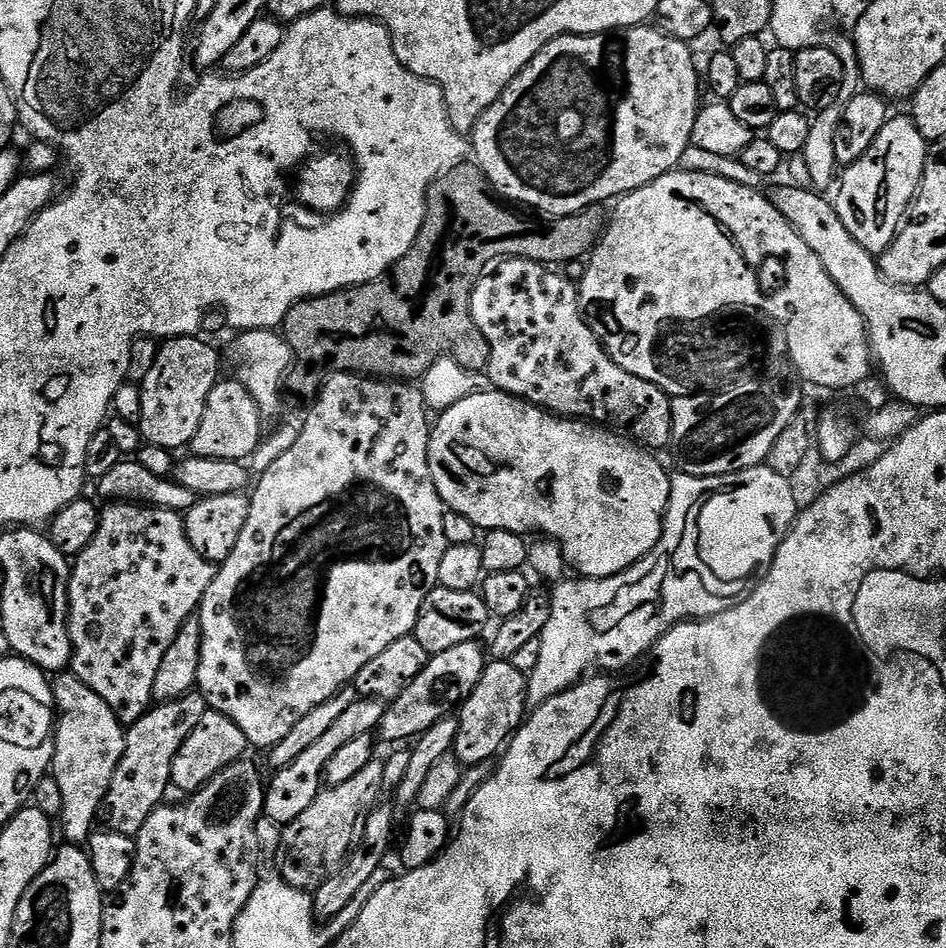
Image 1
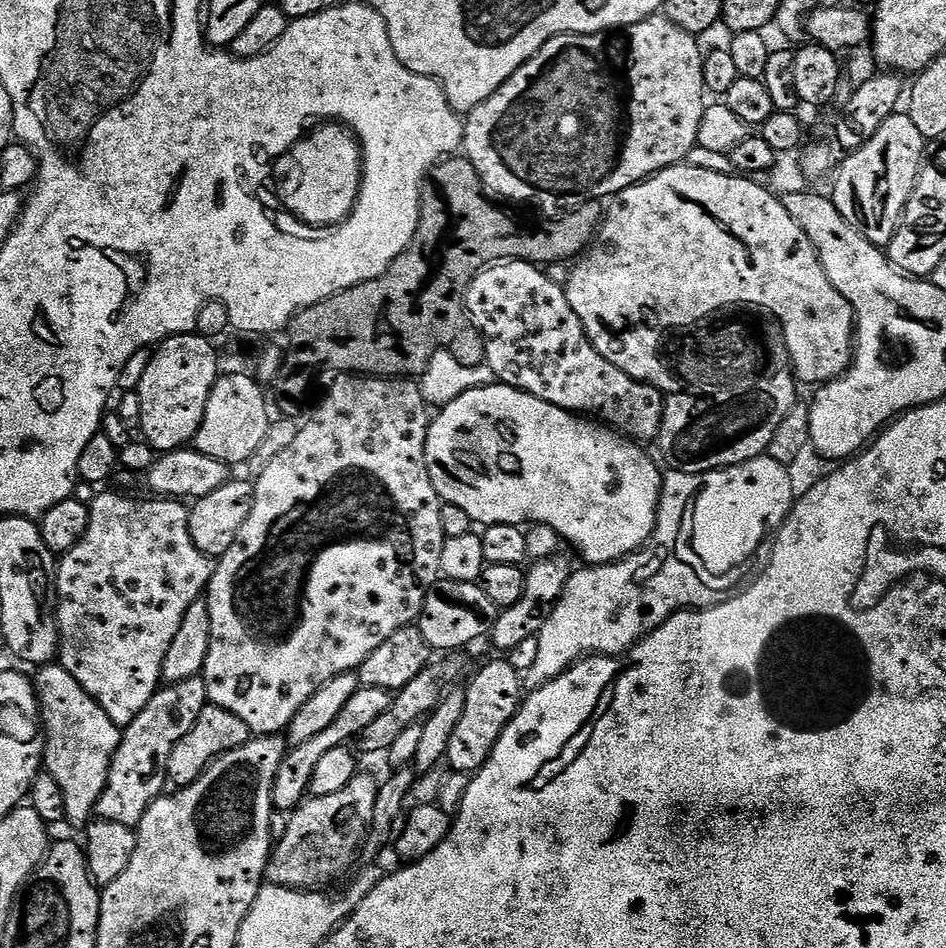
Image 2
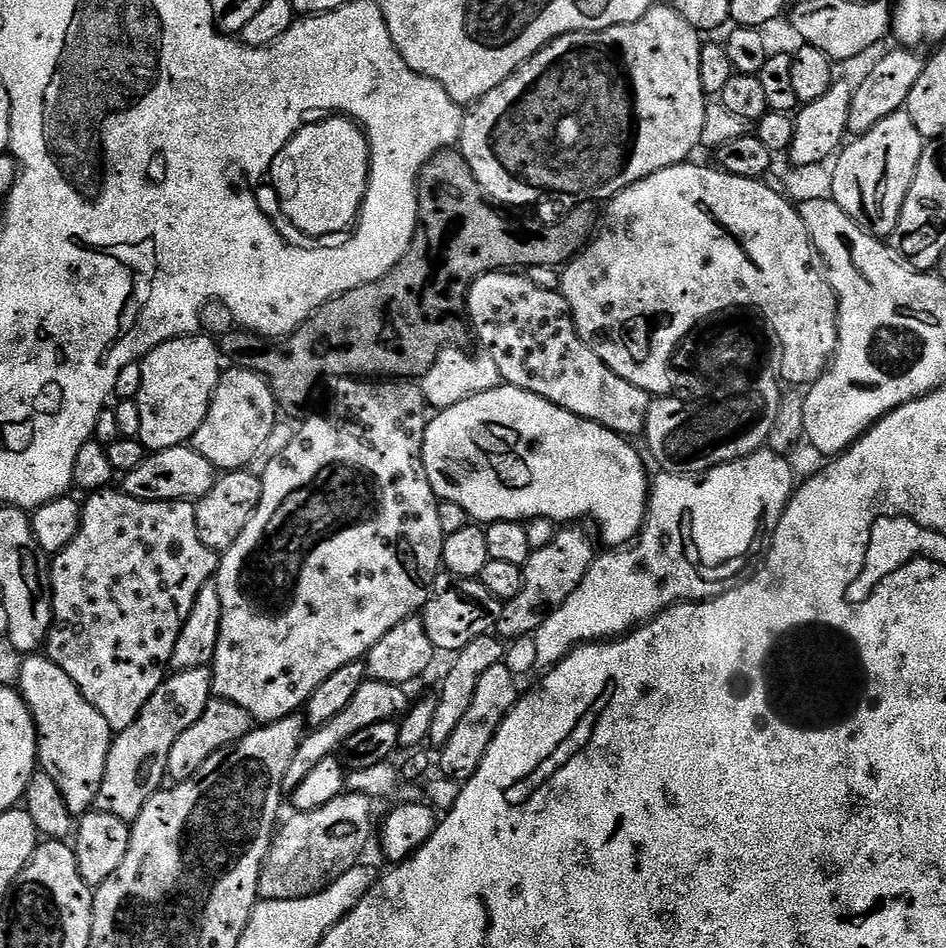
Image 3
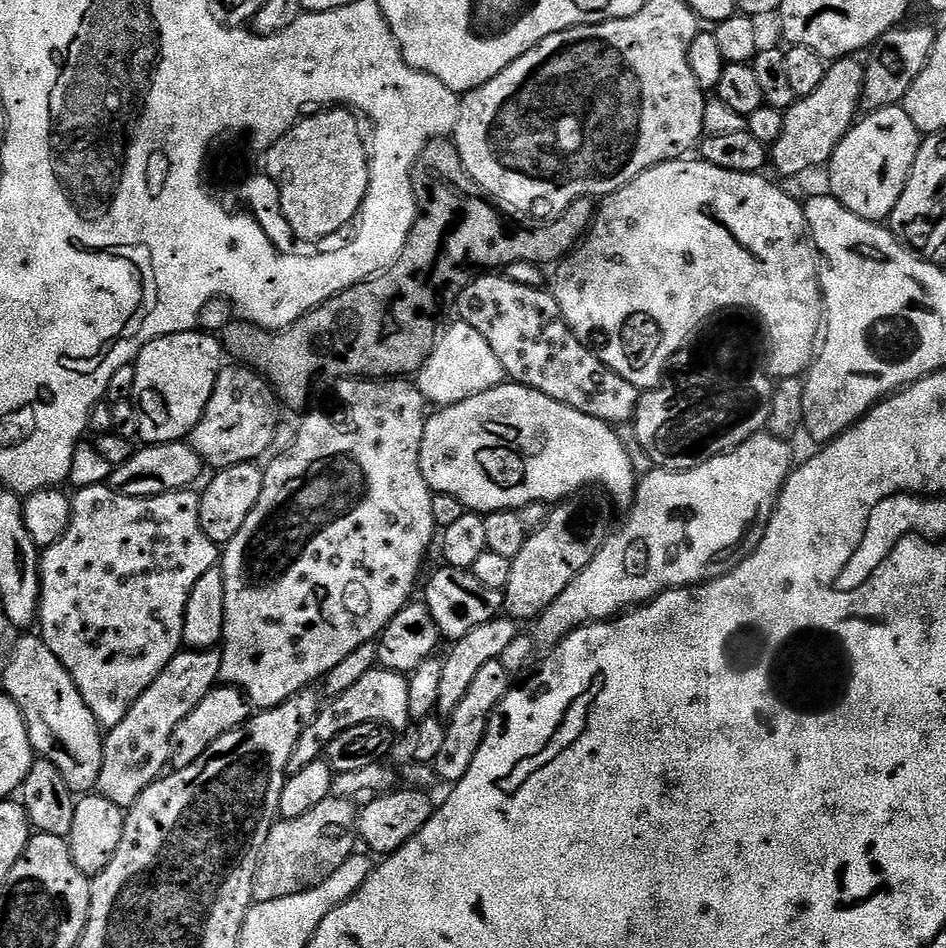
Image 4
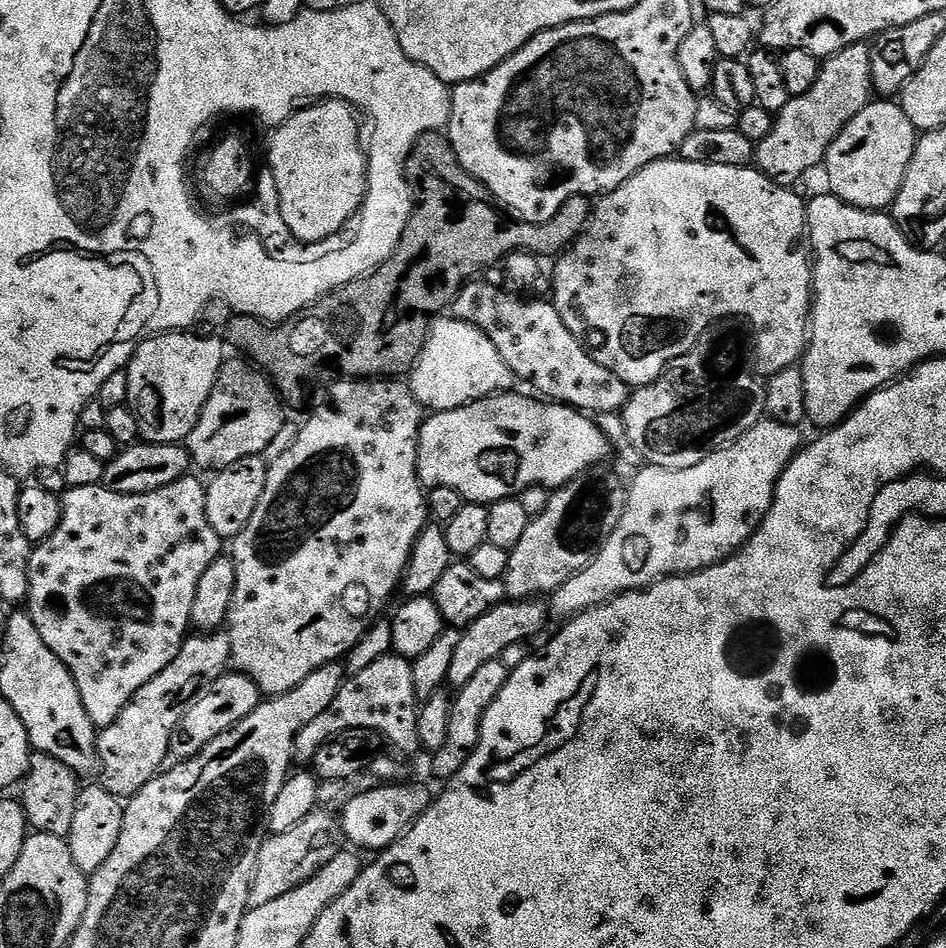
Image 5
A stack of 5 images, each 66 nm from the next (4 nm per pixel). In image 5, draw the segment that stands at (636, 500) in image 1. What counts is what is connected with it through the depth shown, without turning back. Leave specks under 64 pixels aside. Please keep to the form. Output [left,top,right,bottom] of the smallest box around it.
[416,390,610,506]

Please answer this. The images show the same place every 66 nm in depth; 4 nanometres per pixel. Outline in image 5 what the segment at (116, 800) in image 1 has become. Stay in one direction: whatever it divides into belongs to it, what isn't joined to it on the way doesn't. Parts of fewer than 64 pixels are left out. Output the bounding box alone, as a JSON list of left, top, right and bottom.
[96,634,232,798]

